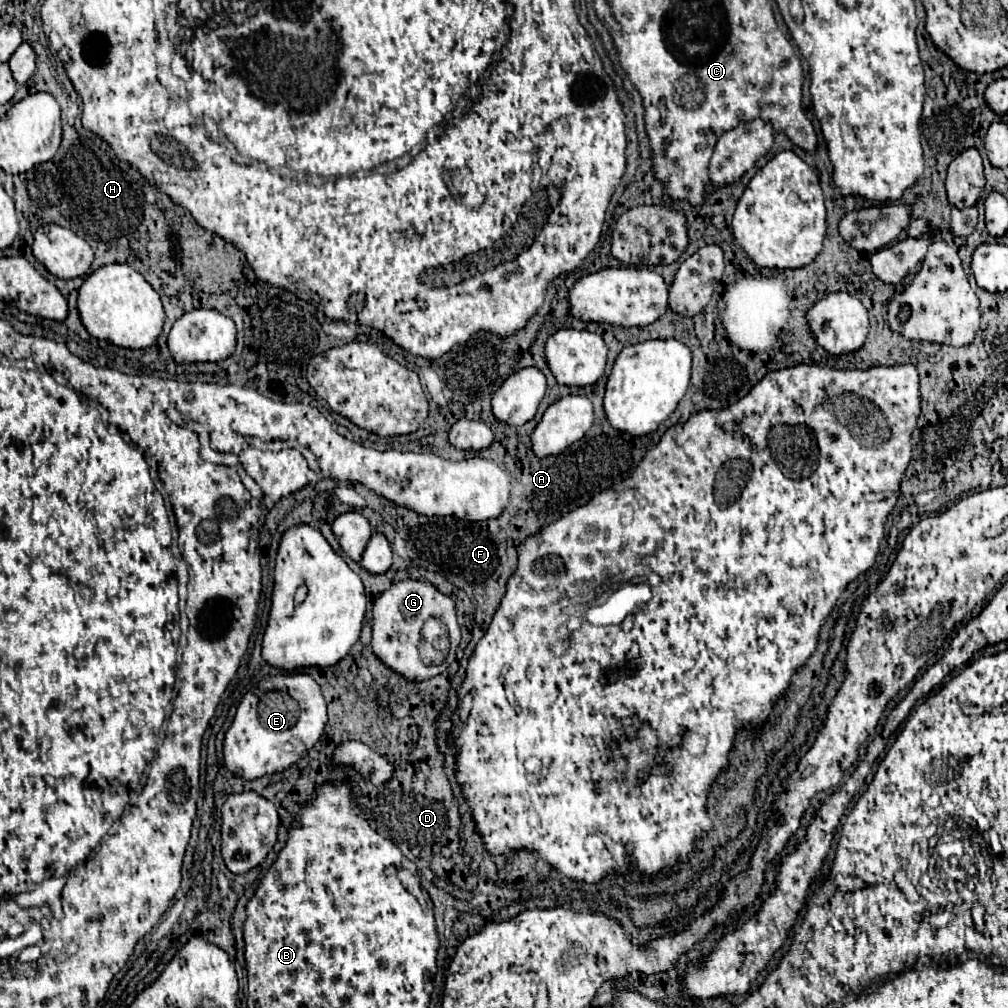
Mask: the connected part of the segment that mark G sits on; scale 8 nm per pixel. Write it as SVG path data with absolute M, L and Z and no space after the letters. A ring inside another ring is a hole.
M404 580L396 582L392 588L388 588L372 606L372 650L378 660L382 660L390 670L402 672L402 676L410 682L422 682L432 676L438 676L446 670L446 666L454 660L454 652L460 644L460 626L456 622L456 610L454 602L440 594L432 584L418 582L418 580ZM428 618L440 618L450 634L452 646L450 656L438 664L438 666L426 666L422 664L418 656L418 640L420 640L420 628Z

